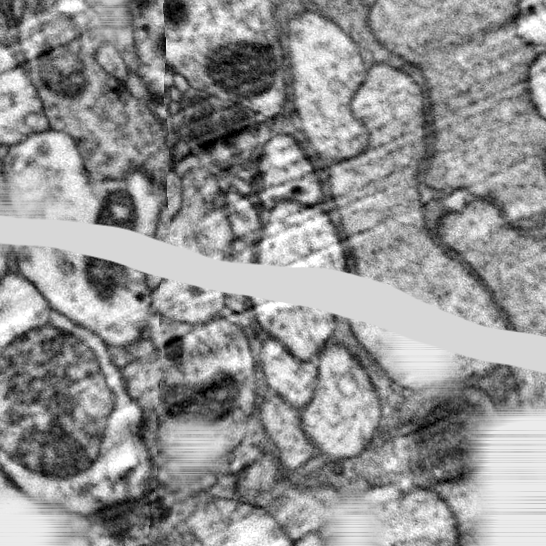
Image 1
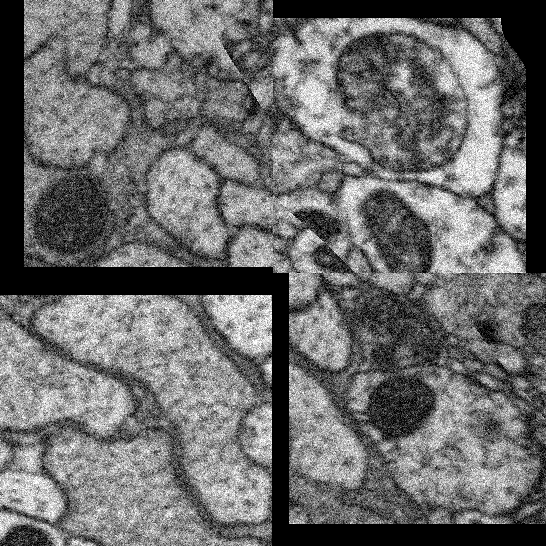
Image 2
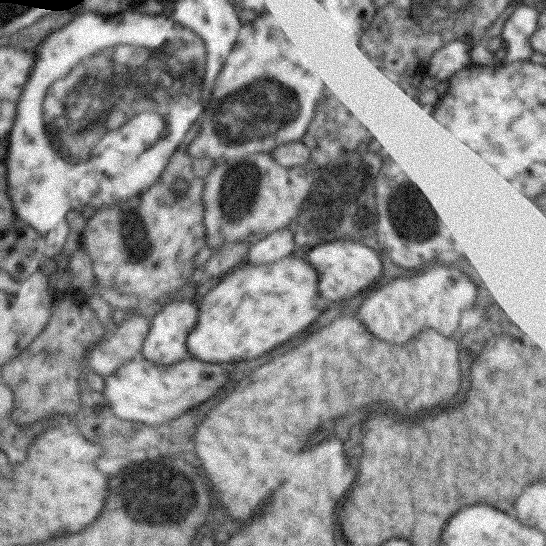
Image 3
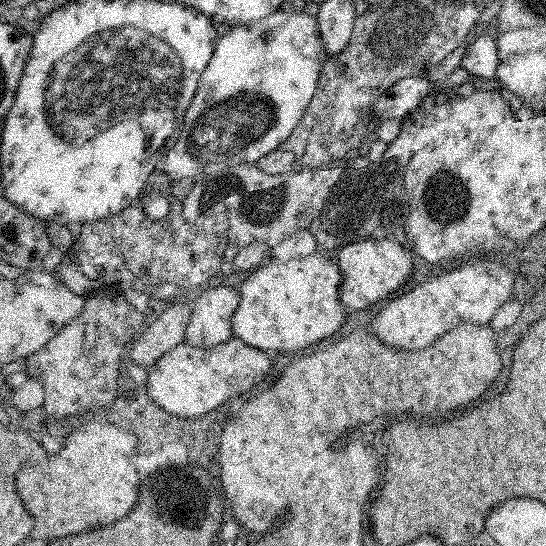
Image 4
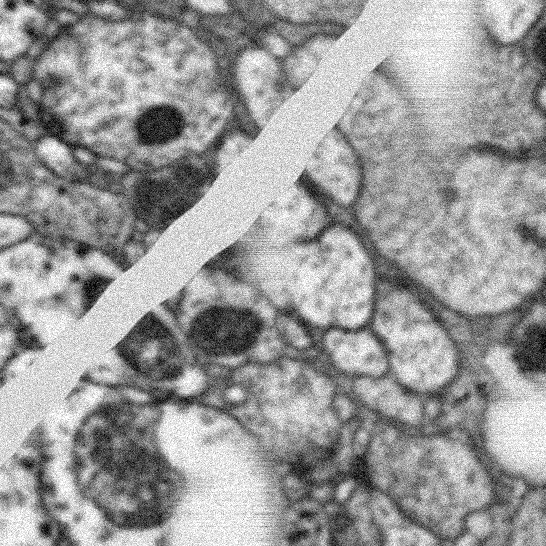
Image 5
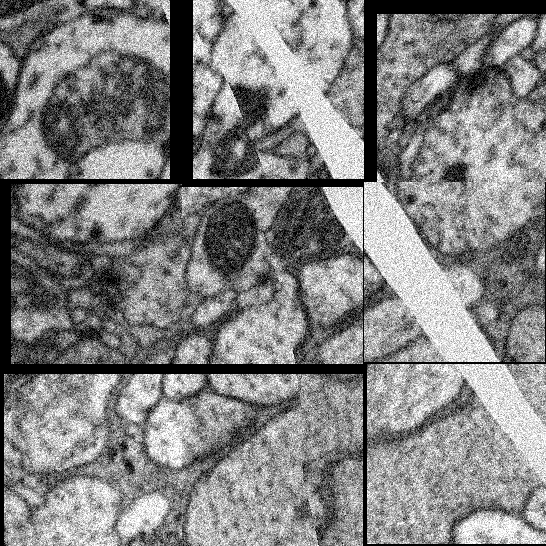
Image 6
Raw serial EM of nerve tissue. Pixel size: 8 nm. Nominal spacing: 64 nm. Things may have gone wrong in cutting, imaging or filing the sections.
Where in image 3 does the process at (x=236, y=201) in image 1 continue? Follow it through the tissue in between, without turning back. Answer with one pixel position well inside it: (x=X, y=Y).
(x=280, y=245)

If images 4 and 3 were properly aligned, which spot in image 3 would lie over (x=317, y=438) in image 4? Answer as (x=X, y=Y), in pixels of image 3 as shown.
(x=297, y=439)

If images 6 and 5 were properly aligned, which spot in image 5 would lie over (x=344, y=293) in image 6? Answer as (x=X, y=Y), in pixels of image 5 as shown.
(x=296, y=195)

